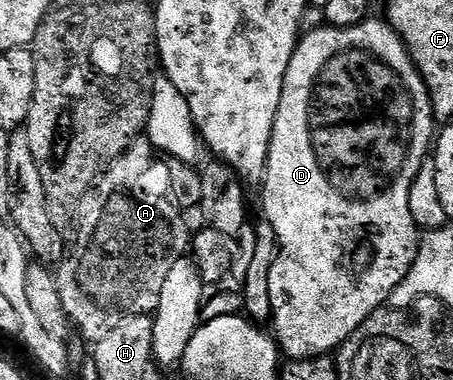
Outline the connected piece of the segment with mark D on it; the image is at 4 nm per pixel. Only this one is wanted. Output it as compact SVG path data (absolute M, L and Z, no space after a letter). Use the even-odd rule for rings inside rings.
M371 17L351 27L323 25L307 30L298 40L292 61L288 61L288 73L284 73L280 109L276 113L266 174L260 186L262 211L274 226L274 235L278 238L274 264L270 266L268 277L272 288L272 328L281 354L287 360L314 359L317 355L337 352L352 337L352 333L360 329L363 321L389 300L390 294L404 281L418 256L420 228L412 221L409 197L416 173L420 173L424 161L431 154L436 139L436 120L426 83L419 75L409 49L402 44L401 37L390 28L389 23L378 19ZM412 85L416 103L416 115L410 123L412 135L382 135L380 143L384 145L378 149L378 153L386 155L382 163L394 169L394 173L370 195L350 193L338 187L326 165L320 161L316 135L330 129L356 129L372 123L386 123L392 105L396 105L396 101L404 95L412 93ZM378 199L380 217L350 219L350 205L374 205Z

